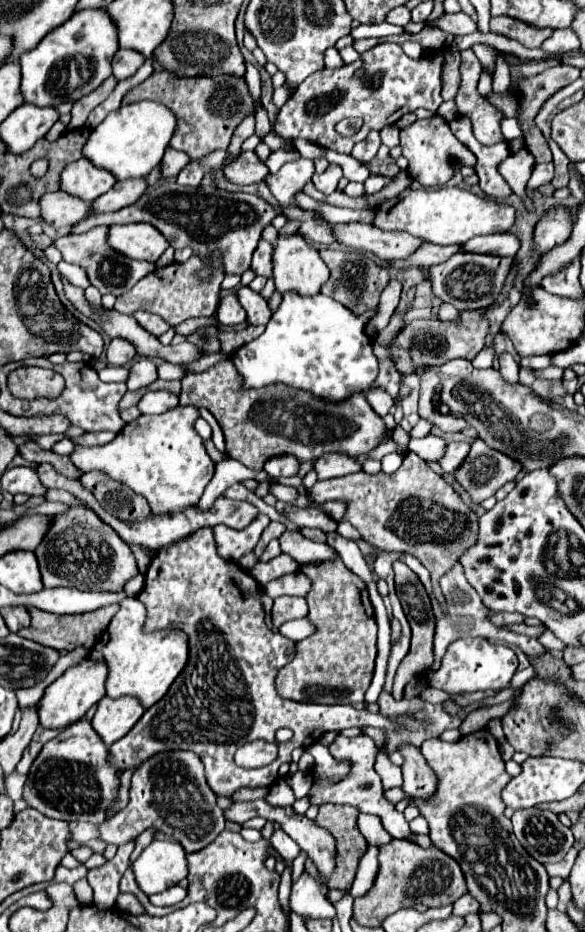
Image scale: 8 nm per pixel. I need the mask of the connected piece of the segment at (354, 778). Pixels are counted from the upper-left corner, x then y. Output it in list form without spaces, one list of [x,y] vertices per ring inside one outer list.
[[[336,736],[336,740],[328,746],[330,754],[336,760],[346,760],[350,762],[350,774],[346,774],[340,782],[330,784],[330,786],[322,786],[322,784],[314,784],[308,792],[310,796],[310,806],[322,806],[322,804],[350,804],[356,806],[360,812],[366,814],[376,814],[378,818],[382,818],[384,828],[394,836],[394,838],[406,838],[406,834],[410,834],[410,826],[404,818],[402,812],[396,810],[396,806],[392,802],[388,802],[384,798],[384,790],[382,790],[382,782],[380,776],[374,770],[374,758],[376,758],[376,746],[368,736],[358,736],[358,738],[347,738],[344,736]]]

